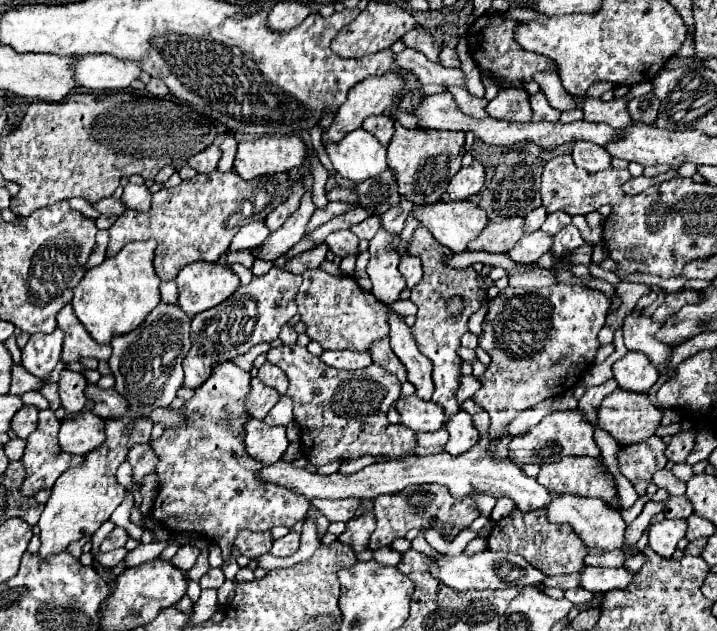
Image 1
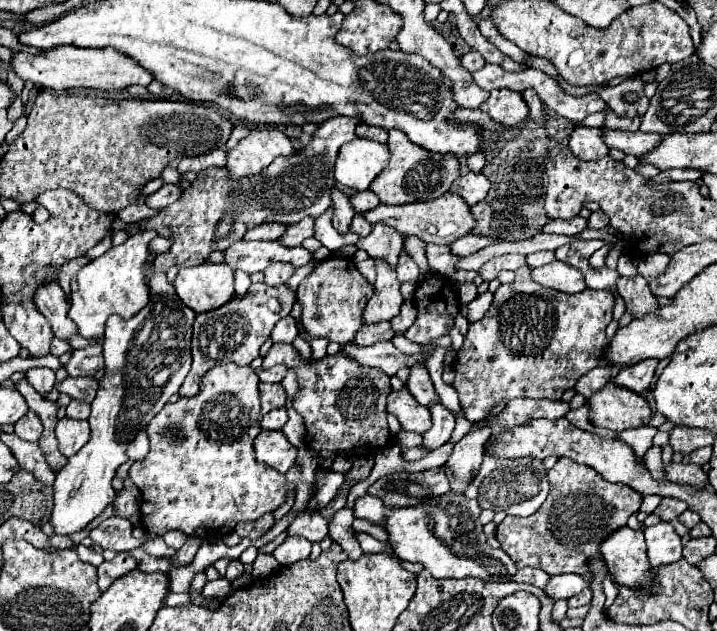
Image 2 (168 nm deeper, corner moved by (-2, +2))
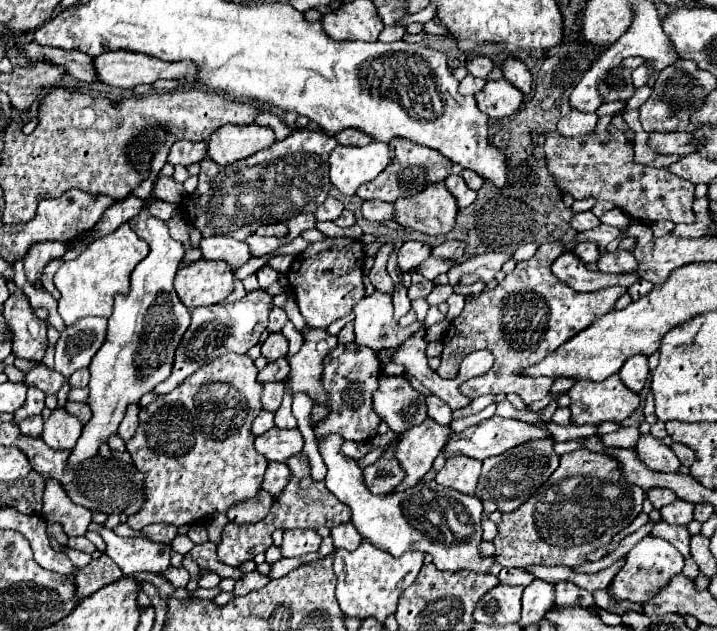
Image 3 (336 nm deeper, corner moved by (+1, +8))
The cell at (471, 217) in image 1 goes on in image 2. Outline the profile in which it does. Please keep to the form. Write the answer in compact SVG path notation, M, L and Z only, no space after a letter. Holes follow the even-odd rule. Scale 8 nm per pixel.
M452 192L442 194L440 198L430 200L430 202L414 202L414 204L400 204L400 206L378 204L374 210L366 210L366 214L362 214L362 216L370 224L384 222L384 224L396 228L400 234L414 234L420 240L424 240L426 244L446 244L446 246L450 246L450 244L456 242L456 238L466 236L474 228L474 216L470 212L470 206L466 206L466 202L462 202L462 198L458 198Z

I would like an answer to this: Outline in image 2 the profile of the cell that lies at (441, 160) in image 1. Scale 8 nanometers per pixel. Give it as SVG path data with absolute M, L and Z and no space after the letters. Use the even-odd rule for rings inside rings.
M390 130L390 162L388 166L378 174L378 178L370 184L370 190L374 190L384 204L408 204L408 202L426 202L434 200L440 194L446 194L452 186L452 182L460 176L460 162L454 154L442 156L434 154L430 150L422 150L422 146L410 142L406 134L400 130Z

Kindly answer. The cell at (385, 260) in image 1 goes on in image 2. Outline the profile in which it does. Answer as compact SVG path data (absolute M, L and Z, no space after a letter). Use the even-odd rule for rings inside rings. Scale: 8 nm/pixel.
M376 258L374 266L376 266L376 282L374 282L376 292L364 310L366 324L394 318L404 302L400 291L401 283L396 278L396 270L388 262L382 262L382 258Z

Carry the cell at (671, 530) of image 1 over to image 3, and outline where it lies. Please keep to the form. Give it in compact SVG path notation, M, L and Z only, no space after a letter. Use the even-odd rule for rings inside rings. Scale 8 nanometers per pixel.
M645 536L639 544L635 544L627 552L623 568L611 580L613 594L609 594L609 596L615 602L629 600L629 602L645 604L647 600L657 596L671 582L673 576L681 574L681 570L683 570L683 556L679 554L679 550L671 542L661 540L661 538L653 538L653 536Z

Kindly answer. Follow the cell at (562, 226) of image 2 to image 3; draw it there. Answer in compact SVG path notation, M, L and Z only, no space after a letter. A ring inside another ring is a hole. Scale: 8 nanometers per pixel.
M581 212L581 214L575 214L575 218L573 218L573 222L571 222L571 226L575 228L575 230L579 230L579 232L587 232L587 230L593 230L593 228L597 228L601 222L599 222L599 218L593 214L593 212Z

